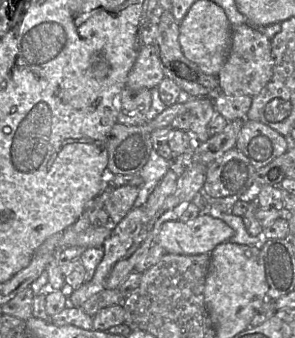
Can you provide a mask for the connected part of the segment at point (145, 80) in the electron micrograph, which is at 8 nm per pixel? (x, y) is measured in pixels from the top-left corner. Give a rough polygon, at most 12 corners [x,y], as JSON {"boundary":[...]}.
{"boundary":[[144,45],[128,74],[132,90],[153,89],[164,77],[157,49]]}

